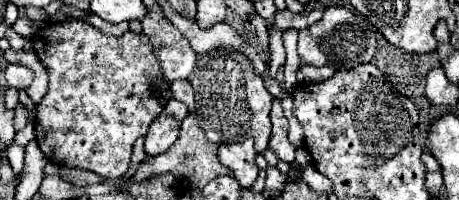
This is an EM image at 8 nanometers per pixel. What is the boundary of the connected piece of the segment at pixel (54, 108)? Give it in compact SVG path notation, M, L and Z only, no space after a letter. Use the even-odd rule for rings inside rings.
M68 18L64 22L48 22L44 28L36 30L32 34L32 48L38 56L38 60L44 64L46 72L48 72L48 92L44 94L44 98L36 104L36 140L44 152L44 156L54 162L54 164L66 164L66 166L74 166L74 168L84 168L84 170L92 170L94 174L102 176L102 178L120 178L126 174L128 166L130 166L130 154L132 154L132 146L134 142L144 136L148 132L148 126L152 124L152 120L164 110L166 106L166 100L156 92L158 86L166 86L168 82L164 80L162 76L162 66L160 66L160 60L156 58L156 52L154 52L154 46L152 42L148 40L148 36L144 36L144 32L124 32L120 38L116 36L106 36L102 34L100 30L96 30L90 22L86 20L76 20L76 18Z

